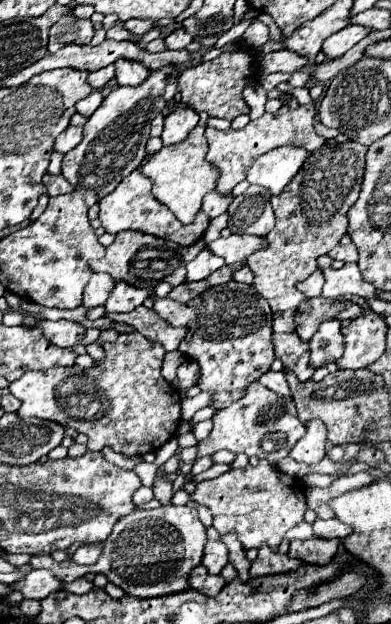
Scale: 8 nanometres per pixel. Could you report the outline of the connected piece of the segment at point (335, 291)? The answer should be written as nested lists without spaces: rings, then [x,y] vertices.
[[[347,263],[343,269],[323,269],[325,275],[325,287],[323,295],[327,299],[337,299],[341,295],[361,295],[365,299],[375,299],[375,287],[367,283],[361,273],[357,263]]]

